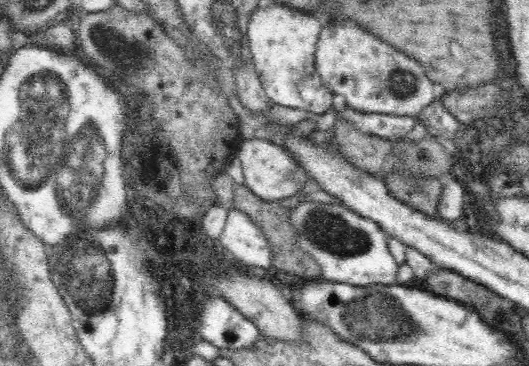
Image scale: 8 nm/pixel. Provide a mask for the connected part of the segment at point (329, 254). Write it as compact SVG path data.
M302 201L289 211L290 224L296 232L297 242L302 251L315 258L321 269L321 279L350 285L396 284L398 263L388 250L386 233L372 219L364 218L354 210L322 201Z

